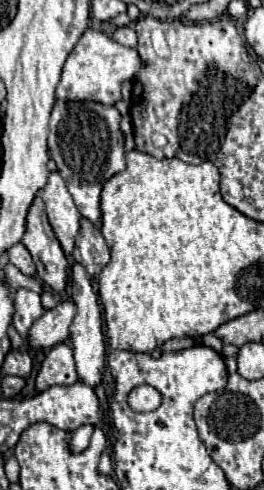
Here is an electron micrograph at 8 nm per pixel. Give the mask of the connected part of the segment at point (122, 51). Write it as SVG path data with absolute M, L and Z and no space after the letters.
M88 29L64 63L56 97L64 101L98 101L102 105L114 105L122 99L122 83L132 81L142 67L144 61L136 49L116 43L102 31Z

